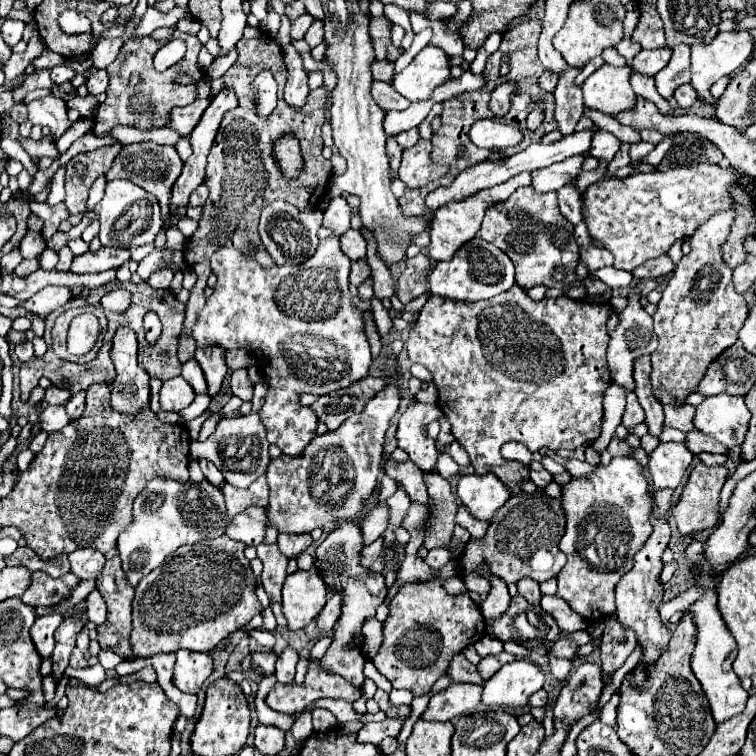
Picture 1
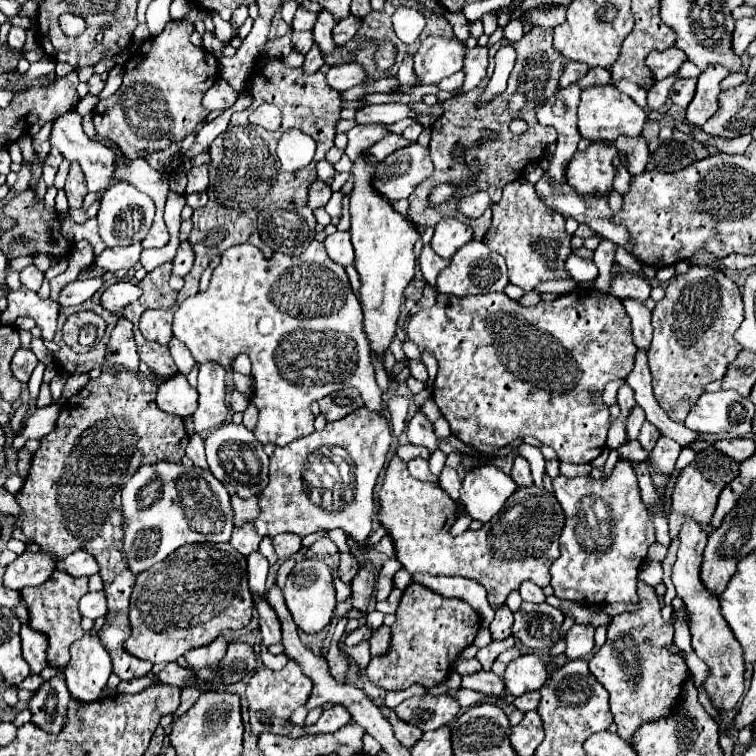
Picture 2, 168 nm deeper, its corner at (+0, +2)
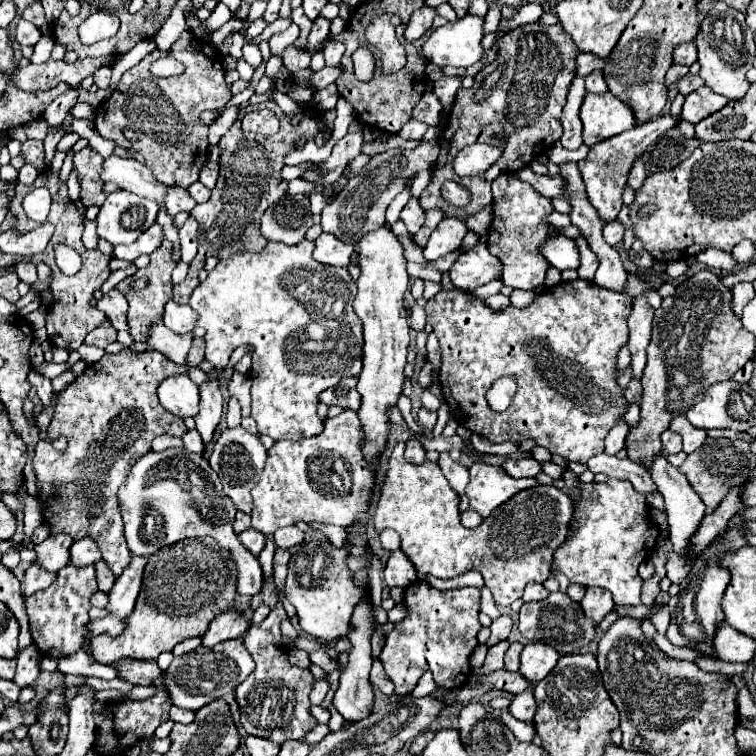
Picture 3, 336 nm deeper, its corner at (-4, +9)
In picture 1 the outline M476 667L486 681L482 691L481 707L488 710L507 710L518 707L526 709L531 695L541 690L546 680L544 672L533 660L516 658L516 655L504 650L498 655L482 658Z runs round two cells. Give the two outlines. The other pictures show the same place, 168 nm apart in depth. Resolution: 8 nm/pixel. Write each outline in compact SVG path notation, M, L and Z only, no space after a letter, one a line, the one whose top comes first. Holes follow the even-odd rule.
M502 651L498 655L490 655L481 659L481 662L477 664L477 669L479 674L485 681L491 679L503 665L506 663L515 661L516 655L507 653L507 651Z
M529 658L506 663L483 686L481 707L488 710L524 708L528 700L545 684L545 675Z

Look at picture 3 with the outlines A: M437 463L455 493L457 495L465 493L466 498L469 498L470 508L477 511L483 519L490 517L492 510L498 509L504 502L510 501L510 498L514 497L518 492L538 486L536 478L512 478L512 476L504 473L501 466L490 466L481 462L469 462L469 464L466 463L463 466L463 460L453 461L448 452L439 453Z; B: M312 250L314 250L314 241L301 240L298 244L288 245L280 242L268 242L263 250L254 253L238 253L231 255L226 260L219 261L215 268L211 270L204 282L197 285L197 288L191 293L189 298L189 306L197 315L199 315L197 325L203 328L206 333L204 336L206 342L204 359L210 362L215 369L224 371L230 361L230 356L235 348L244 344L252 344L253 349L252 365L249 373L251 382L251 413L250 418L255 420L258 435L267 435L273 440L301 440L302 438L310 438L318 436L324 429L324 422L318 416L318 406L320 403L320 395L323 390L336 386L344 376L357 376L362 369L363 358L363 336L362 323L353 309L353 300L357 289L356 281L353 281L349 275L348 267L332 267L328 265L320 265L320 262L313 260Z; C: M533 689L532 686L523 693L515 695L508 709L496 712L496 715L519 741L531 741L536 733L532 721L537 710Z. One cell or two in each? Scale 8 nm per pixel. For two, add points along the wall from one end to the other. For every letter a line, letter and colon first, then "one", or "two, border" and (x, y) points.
A: two, border (469, 464), (467, 467), (469, 478), (464, 488), (465, 492)
B: one
C: two, border (508, 709), (510, 714), (517, 719), (531, 721)

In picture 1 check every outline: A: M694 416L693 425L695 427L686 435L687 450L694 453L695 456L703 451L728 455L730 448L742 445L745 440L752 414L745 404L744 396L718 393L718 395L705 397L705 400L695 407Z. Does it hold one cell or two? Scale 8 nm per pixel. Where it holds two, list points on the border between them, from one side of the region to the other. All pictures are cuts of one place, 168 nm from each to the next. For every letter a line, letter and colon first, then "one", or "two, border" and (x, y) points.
A: two, border (694, 429), (696, 428), (716, 438), (729, 448)

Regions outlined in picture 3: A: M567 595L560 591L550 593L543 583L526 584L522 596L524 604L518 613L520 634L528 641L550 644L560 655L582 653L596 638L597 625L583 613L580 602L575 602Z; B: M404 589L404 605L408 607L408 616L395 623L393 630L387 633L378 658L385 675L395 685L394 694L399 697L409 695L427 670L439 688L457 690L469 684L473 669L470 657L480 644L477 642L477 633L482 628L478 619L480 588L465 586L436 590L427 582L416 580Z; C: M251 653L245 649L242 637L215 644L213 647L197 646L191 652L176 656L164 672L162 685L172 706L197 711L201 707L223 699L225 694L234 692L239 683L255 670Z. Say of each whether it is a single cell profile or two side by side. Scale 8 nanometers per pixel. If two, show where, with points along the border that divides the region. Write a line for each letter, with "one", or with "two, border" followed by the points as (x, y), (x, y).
A: two, border (550, 593), (542, 600), (524, 603)
B: one
C: one

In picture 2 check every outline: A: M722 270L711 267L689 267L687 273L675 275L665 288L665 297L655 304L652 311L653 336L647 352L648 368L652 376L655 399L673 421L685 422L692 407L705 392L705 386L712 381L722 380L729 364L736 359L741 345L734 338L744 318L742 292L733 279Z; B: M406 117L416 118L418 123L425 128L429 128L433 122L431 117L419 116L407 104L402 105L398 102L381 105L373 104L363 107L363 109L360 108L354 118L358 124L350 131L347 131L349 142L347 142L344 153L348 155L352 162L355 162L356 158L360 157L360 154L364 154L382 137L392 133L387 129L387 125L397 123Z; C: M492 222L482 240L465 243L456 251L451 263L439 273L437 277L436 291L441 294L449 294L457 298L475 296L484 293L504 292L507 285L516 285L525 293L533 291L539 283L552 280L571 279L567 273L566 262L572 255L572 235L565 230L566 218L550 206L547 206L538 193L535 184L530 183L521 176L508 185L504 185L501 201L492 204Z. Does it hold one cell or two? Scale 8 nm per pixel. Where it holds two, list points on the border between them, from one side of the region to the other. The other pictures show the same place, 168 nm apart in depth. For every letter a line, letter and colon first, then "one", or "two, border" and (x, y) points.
A: one
B: two, border (357, 124), (373, 122), (387, 124)
C: two, border (481, 240), (504, 258), (510, 283)

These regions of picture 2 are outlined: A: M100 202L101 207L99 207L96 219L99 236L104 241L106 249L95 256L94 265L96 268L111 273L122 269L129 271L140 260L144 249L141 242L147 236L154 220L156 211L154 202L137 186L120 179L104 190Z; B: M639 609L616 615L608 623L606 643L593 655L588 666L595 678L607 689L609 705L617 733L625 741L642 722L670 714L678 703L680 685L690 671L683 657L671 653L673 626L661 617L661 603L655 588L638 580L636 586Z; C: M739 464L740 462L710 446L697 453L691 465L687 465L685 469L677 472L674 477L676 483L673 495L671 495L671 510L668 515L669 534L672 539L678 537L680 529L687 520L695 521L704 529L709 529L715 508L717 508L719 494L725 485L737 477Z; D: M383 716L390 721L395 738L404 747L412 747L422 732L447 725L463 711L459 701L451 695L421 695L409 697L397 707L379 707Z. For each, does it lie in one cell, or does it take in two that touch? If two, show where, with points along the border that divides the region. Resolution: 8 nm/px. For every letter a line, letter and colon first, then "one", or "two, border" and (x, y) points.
A: two, border (140, 244), (133, 243), (106, 248)
B: one
C: one
D: two, border (395, 709), (400, 717), (415, 724), (422, 731)

